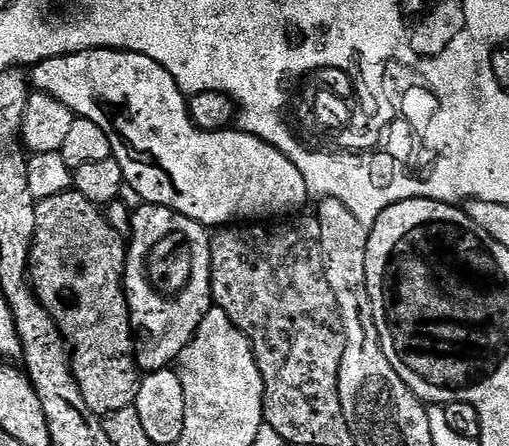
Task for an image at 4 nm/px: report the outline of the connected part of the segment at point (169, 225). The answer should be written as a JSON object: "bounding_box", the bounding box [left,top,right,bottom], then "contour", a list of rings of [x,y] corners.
{"bounding_box":[125,204,214,372],"contour":[[[140,204],[135,207],[132,216],[132,233],[127,239],[127,258],[130,259],[130,264],[134,266],[125,266],[125,268],[136,268],[136,274],[132,276],[132,288],[134,294],[128,297],[129,315],[132,317],[132,333],[135,335],[135,341],[138,345],[135,347],[135,356],[137,367],[141,371],[151,372],[153,370],[163,370],[171,367],[173,363],[180,357],[180,353],[184,351],[184,344],[192,337],[197,326],[202,324],[202,320],[206,316],[206,312],[212,309],[214,303],[212,300],[212,240],[210,237],[209,227],[198,224],[194,220],[190,220],[186,216],[182,216],[178,212],[174,212],[165,206],[150,206]]]}

